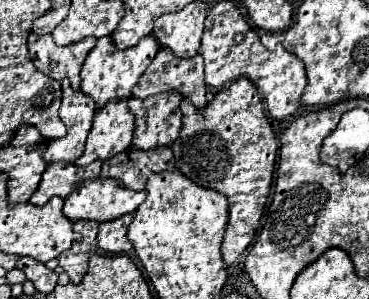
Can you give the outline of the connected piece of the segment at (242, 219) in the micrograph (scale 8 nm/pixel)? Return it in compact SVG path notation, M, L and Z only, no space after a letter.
M241 76L229 88L215 94L205 108L195 108L189 100L181 100L183 126L177 144L171 146L175 166L199 186L213 188L229 200L229 222L221 244L225 264L233 264L241 252L251 244L263 206L269 196L273 168L277 158L277 140L271 124L265 118L263 100L257 88Z

